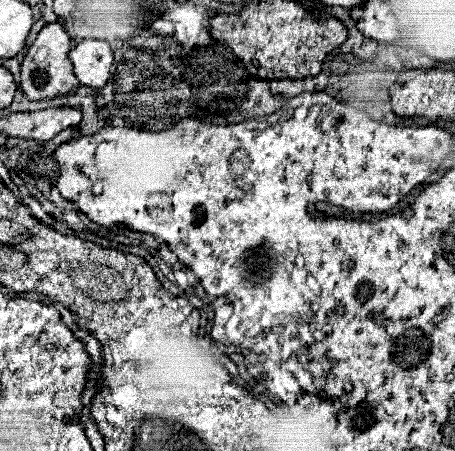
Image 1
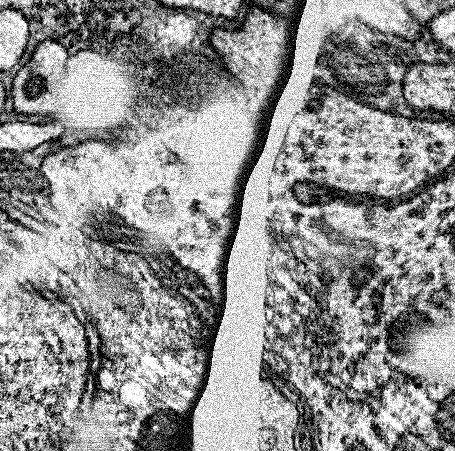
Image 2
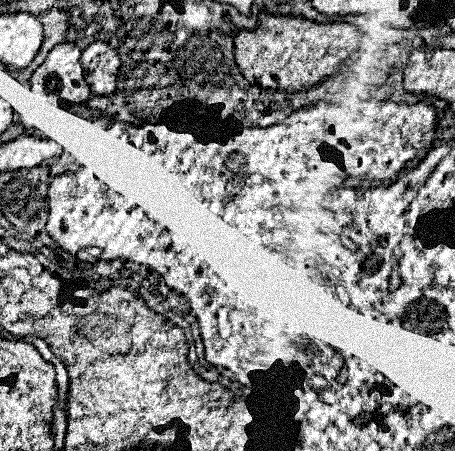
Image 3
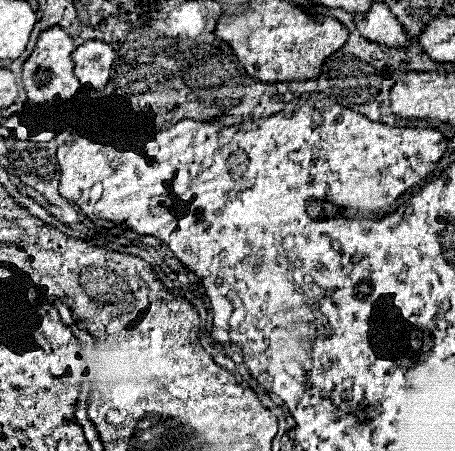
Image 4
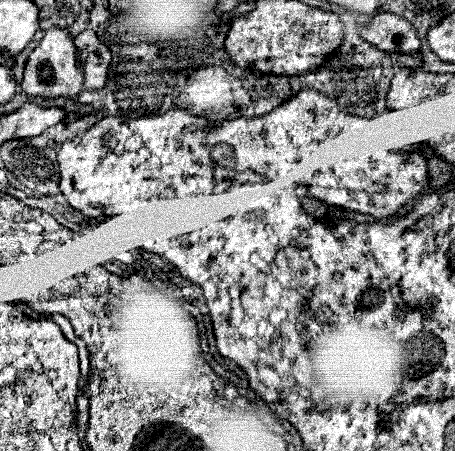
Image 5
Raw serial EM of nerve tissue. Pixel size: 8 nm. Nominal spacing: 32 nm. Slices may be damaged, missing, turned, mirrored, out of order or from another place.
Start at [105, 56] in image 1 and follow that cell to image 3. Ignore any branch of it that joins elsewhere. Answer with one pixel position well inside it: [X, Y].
[104, 65]

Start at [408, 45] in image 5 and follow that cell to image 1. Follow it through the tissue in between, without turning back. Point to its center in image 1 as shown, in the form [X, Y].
[376, 22]

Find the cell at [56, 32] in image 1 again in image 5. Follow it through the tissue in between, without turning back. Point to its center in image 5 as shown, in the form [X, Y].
[52, 71]

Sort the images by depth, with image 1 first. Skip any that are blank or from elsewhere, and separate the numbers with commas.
1, 4, 2, 3, 5

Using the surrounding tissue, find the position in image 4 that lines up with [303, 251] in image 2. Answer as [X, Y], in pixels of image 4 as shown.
[309, 264]

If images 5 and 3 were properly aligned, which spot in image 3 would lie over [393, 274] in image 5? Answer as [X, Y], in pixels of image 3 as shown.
[392, 238]

